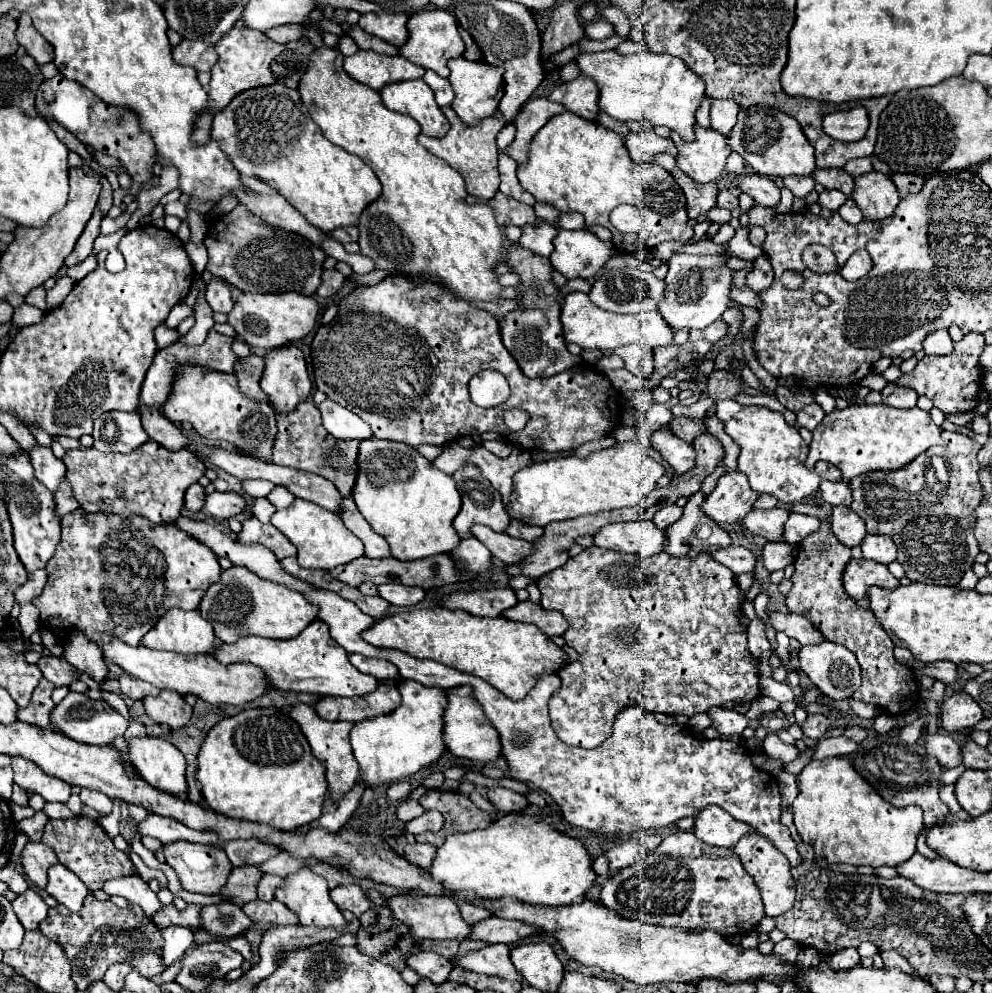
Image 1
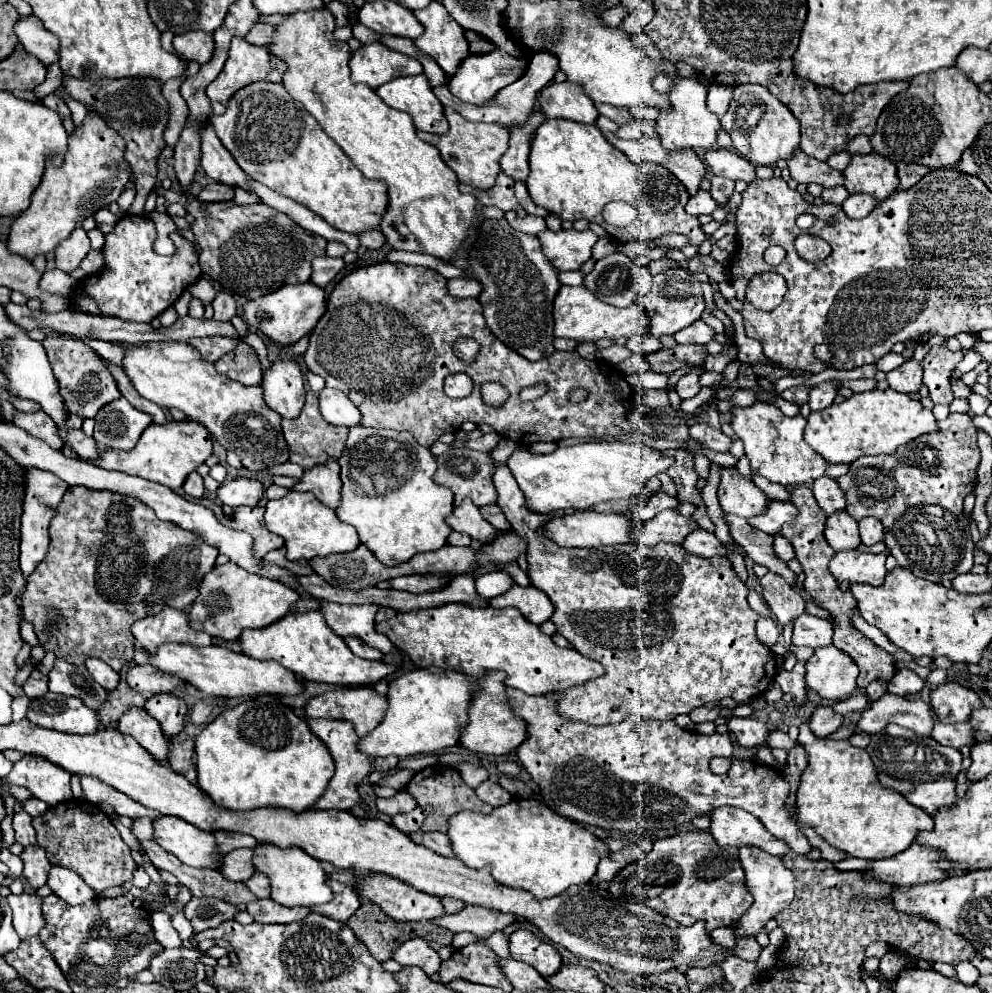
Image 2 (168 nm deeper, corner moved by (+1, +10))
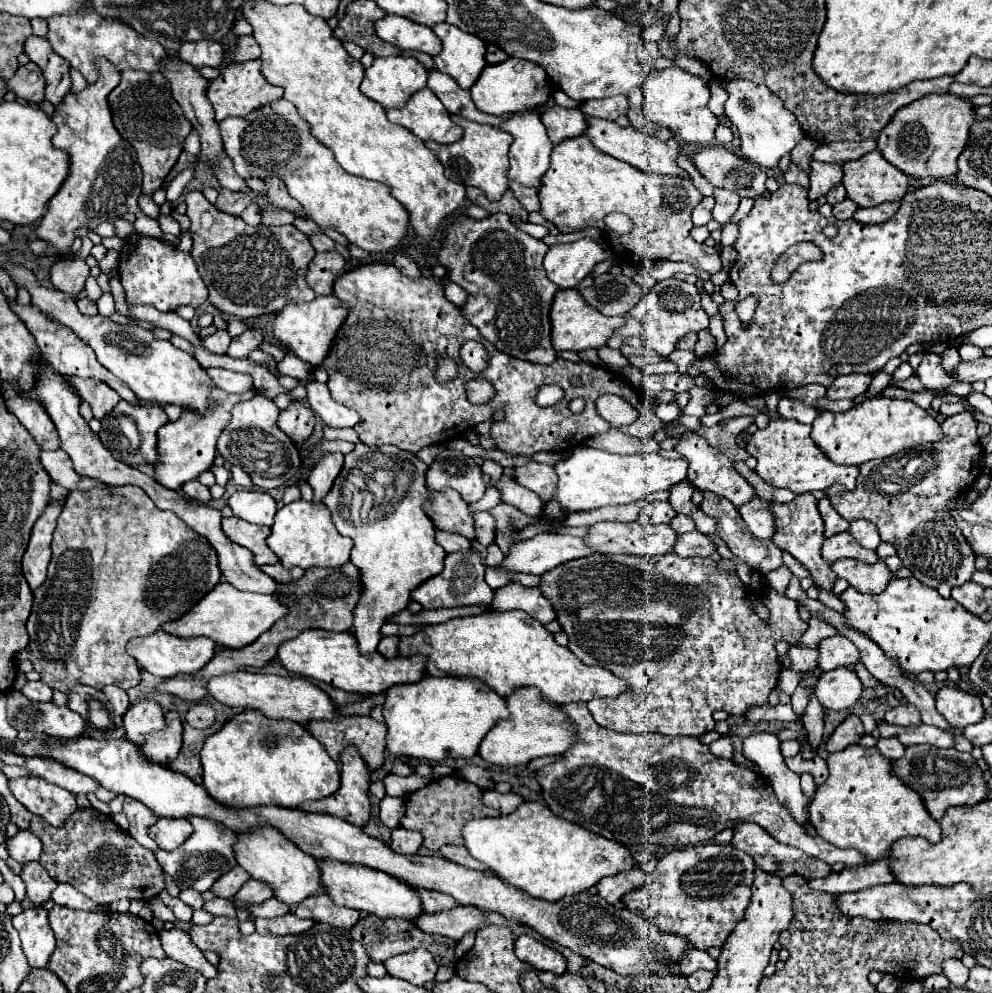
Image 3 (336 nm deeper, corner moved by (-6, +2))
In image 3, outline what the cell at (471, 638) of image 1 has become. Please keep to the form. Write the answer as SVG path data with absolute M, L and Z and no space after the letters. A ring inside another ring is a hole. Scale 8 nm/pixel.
M486 611L474 617L450 619L440 625L424 625L412 637L400 637L400 655L426 655L426 671L434 677L478 677L502 697L512 695L516 687L538 687L544 699L556 705L588 703L596 697L618 697L628 691L612 671L584 665L568 647L554 641L552 633L526 613Z

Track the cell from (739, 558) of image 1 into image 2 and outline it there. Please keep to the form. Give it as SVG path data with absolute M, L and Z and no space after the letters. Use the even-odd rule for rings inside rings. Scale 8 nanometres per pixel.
M695 529L683 541L683 547L699 557L727 557L727 547L705 529Z

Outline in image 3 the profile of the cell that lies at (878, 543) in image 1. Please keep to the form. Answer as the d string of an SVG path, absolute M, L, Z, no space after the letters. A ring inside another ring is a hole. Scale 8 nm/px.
M864 519L852 521L848 533L866 549L876 549L880 545L880 535L878 535L876 525L872 525L872 523L864 521Z

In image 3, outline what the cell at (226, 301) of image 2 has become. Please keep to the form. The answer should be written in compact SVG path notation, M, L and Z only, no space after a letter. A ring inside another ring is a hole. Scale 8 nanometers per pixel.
M216 331L214 335L202 339L202 347L214 355L226 355L230 345L230 335L226 331Z

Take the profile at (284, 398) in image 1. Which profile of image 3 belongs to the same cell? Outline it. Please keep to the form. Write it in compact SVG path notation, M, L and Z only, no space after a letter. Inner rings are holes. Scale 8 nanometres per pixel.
M290 403L288 409L284 409L278 417L278 427L296 443L306 443L314 431L316 417L310 407L304 403Z

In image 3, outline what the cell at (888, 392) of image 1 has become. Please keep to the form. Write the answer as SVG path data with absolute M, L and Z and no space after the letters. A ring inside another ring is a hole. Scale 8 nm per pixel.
M928 351L924 355L920 367L916 369L916 375L918 375L918 379L922 381L922 385L926 389L944 389L944 387L948 387L948 385L954 383L954 379L944 373L940 355L932 353L932 351Z

